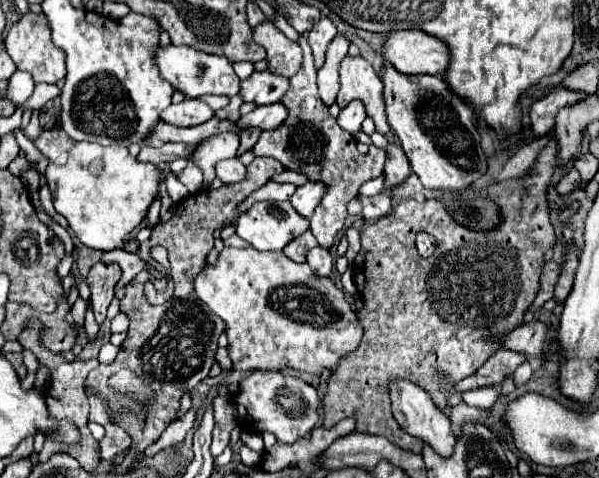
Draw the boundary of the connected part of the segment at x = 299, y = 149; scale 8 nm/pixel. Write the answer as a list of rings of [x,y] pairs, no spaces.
[[[300,36],[298,40],[300,48],[304,50],[304,62],[302,62],[302,68],[290,78],[290,90],[286,92],[286,96],[282,98],[282,104],[288,108],[288,120],[286,124],[282,124],[282,128],[276,128],[276,130],[268,130],[268,132],[262,132],[256,146],[252,148],[254,156],[270,156],[270,158],[276,158],[278,162],[286,164],[288,170],[296,170],[296,172],[302,172],[308,176],[308,180],[326,180],[328,184],[328,192],[326,196],[322,198],[322,204],[314,210],[312,218],[310,218],[310,230],[312,234],[316,236],[318,244],[326,250],[332,248],[334,244],[334,236],[344,228],[344,222],[348,218],[348,202],[352,198],[358,196],[360,192],[360,186],[368,180],[374,180],[382,174],[382,168],[384,168],[384,150],[376,148],[374,144],[370,144],[370,150],[368,154],[360,154],[356,150],[356,142],[352,142],[352,134],[344,132],[338,124],[336,124],[336,118],[330,116],[328,112],[328,106],[320,100],[318,96],[318,88],[316,88],[316,68],[314,68],[314,62],[312,62],[312,50],[308,46],[308,40],[306,36]]]

